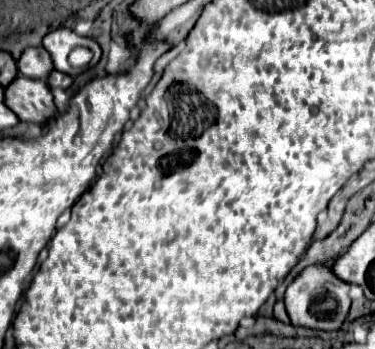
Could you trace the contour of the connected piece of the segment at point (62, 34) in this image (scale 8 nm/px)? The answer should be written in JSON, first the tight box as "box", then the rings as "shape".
{"box":[43,27,101,77],"shape":[[[59,27],[59,29],[51,31],[51,33],[47,33],[43,37],[43,47],[49,51],[55,69],[59,69],[61,73],[71,75],[71,77],[75,77],[75,75],[79,75],[83,71],[83,69],[77,69],[77,67],[69,65],[69,53],[75,47],[89,47],[93,51],[93,63],[101,57],[101,49],[93,39],[81,37],[81,35],[73,33],[67,27]]]}

